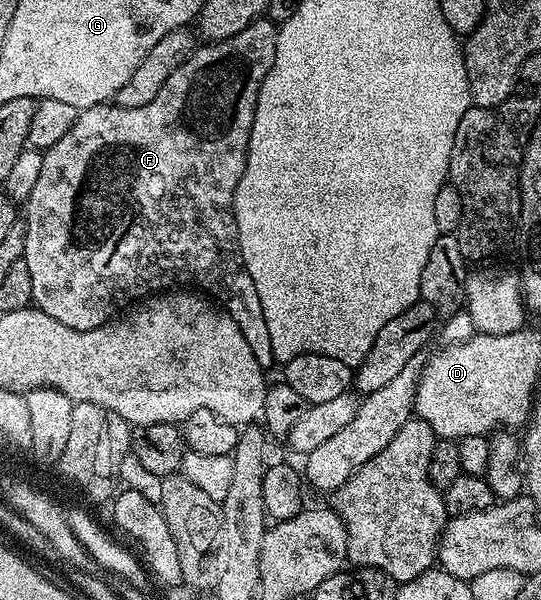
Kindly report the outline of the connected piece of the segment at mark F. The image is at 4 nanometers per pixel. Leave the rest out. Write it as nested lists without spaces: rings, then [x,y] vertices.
[[[261,17],[250,25],[246,25],[246,29],[242,29],[242,33],[234,33],[234,37],[208,41],[197,46],[190,58],[182,65],[178,65],[178,69],[174,69],[174,73],[170,73],[166,85],[162,85],[162,89],[158,89],[158,97],[154,97],[154,101],[150,101],[138,109],[117,107],[111,102],[99,103],[93,107],[83,108],[77,114],[70,133],[66,133],[66,137],[62,137],[62,141],[58,141],[58,145],[54,145],[49,151],[44,152],[42,173],[38,173],[38,182],[34,184],[34,189],[30,192],[30,197],[22,211],[23,259],[27,268],[30,269],[30,280],[33,286],[32,303],[42,313],[54,317],[54,321],[62,321],[62,325],[70,325],[70,329],[89,331],[95,327],[104,326],[121,309],[151,296],[153,293],[163,293],[177,285],[187,285],[189,288],[207,293],[223,310],[228,312],[229,317],[238,325],[238,329],[242,329],[242,337],[246,337],[246,345],[250,345],[250,353],[254,353],[254,361],[258,361],[260,368],[268,369],[268,366],[276,363],[274,345],[270,345],[270,329],[267,327],[266,317],[262,313],[262,301],[258,297],[258,289],[254,289],[252,278],[249,277],[246,265],[242,261],[240,242],[238,241],[238,225],[232,206],[238,189],[238,181],[242,181],[242,173],[246,169],[248,142],[254,125],[254,113],[260,86],[270,65],[274,65],[277,49],[277,24],[267,17]]]

